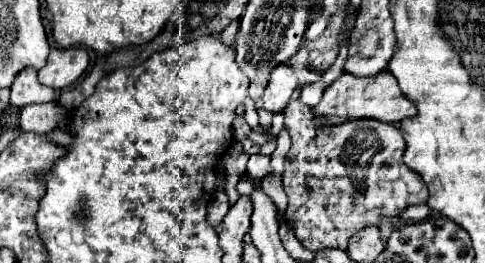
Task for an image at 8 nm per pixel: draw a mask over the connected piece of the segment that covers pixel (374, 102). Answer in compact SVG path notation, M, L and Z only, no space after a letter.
M382 70L380 74L374 76L352 76L352 74L342 74L338 80L334 80L322 96L322 102L312 108L316 116L322 118L324 124L342 124L346 120L354 118L376 118L382 122L400 122L404 118L416 116L416 104L408 98L404 98L402 90L398 88L396 78L392 76L390 70Z

